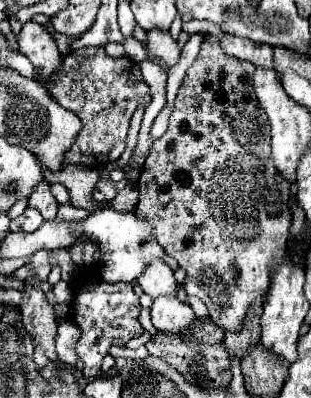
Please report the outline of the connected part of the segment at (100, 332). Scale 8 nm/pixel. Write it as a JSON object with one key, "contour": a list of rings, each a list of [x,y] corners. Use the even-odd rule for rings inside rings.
{"contour":[[[98,264],[78,268],[84,270],[72,280],[72,322],[80,328],[80,338],[76,342],[76,354],[82,360],[84,376],[96,378],[100,374],[100,362],[108,354],[112,346],[124,346],[128,340],[142,334],[142,326],[138,322],[140,302],[132,290],[132,284],[124,282],[106,282],[100,276]]]}

